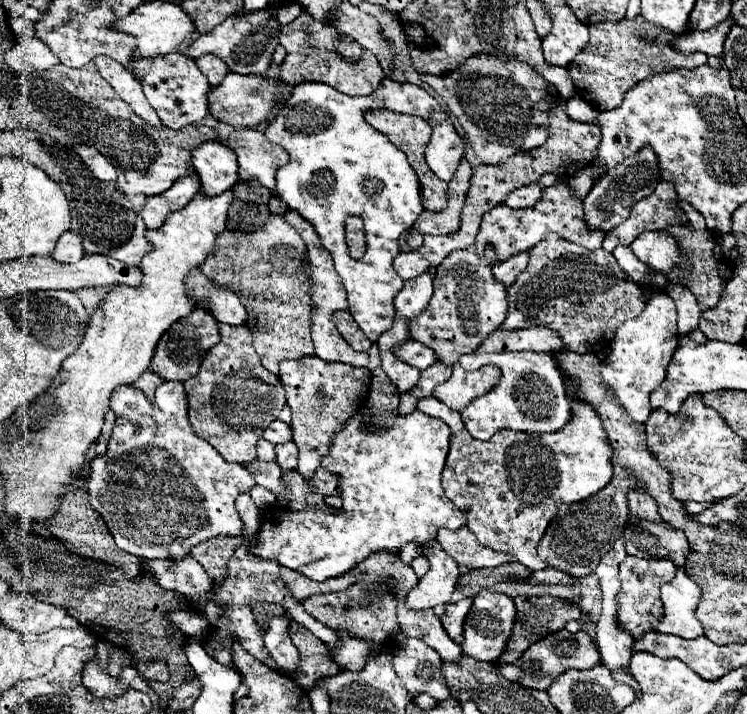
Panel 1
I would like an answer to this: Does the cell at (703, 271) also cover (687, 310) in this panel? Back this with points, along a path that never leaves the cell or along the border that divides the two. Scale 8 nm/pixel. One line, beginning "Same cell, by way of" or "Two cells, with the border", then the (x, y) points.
Two cells, with the border (668, 282), (678, 282), (678, 284), (688, 287), (692, 294), (696, 296), (701, 311)

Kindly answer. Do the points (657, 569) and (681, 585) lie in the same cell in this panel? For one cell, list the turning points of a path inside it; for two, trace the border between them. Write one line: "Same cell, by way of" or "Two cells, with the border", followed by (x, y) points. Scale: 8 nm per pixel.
Two cells, with the border (655, 630), (656, 626), (662, 621), (663, 618), (663, 602), (661, 599), (661, 587), (664, 584), (670, 583), (676, 577), (677, 569)

